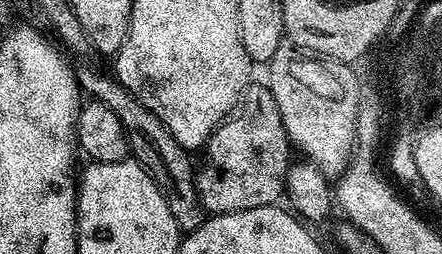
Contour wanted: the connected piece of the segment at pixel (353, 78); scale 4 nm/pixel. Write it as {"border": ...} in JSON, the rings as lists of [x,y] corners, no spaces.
{"border":[[[290,41],[277,45],[271,62],[266,64],[266,86],[277,101],[285,133],[296,152],[326,177],[338,177],[347,170],[355,150],[355,126],[361,104],[360,80],[354,67],[343,61],[312,57]]]}

